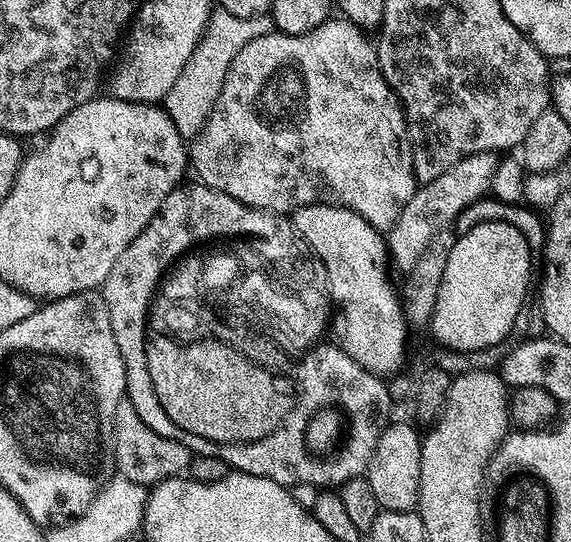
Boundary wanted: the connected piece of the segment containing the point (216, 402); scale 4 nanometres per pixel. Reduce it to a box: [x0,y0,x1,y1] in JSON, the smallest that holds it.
[145,333,295,443]

